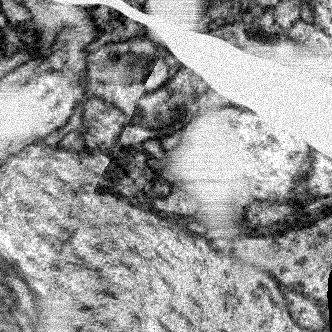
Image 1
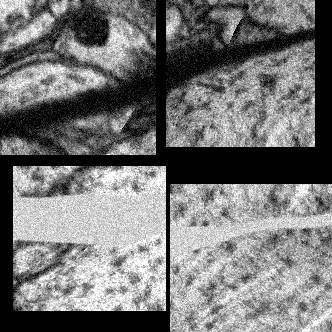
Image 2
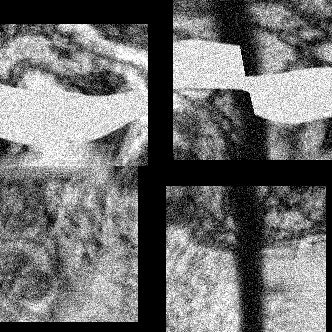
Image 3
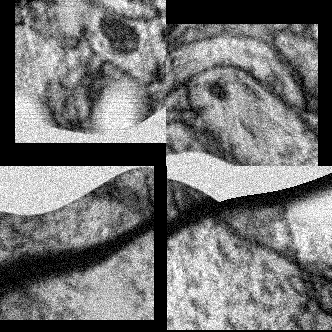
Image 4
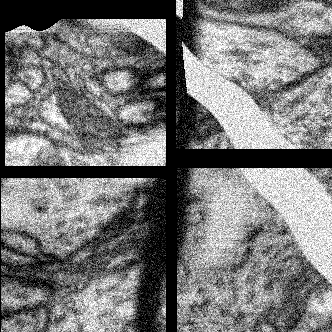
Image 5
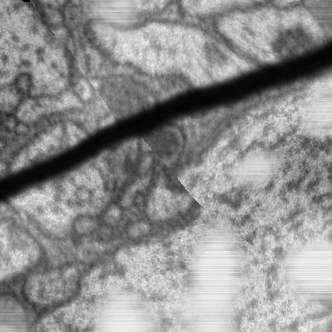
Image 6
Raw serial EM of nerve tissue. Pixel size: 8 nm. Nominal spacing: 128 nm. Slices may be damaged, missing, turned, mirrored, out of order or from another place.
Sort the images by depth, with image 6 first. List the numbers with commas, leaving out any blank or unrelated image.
6, 5, 2, 1, 4, 3

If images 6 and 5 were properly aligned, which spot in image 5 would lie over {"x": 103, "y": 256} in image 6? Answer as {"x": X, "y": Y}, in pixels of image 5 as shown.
{"x": 71, "y": 293}

